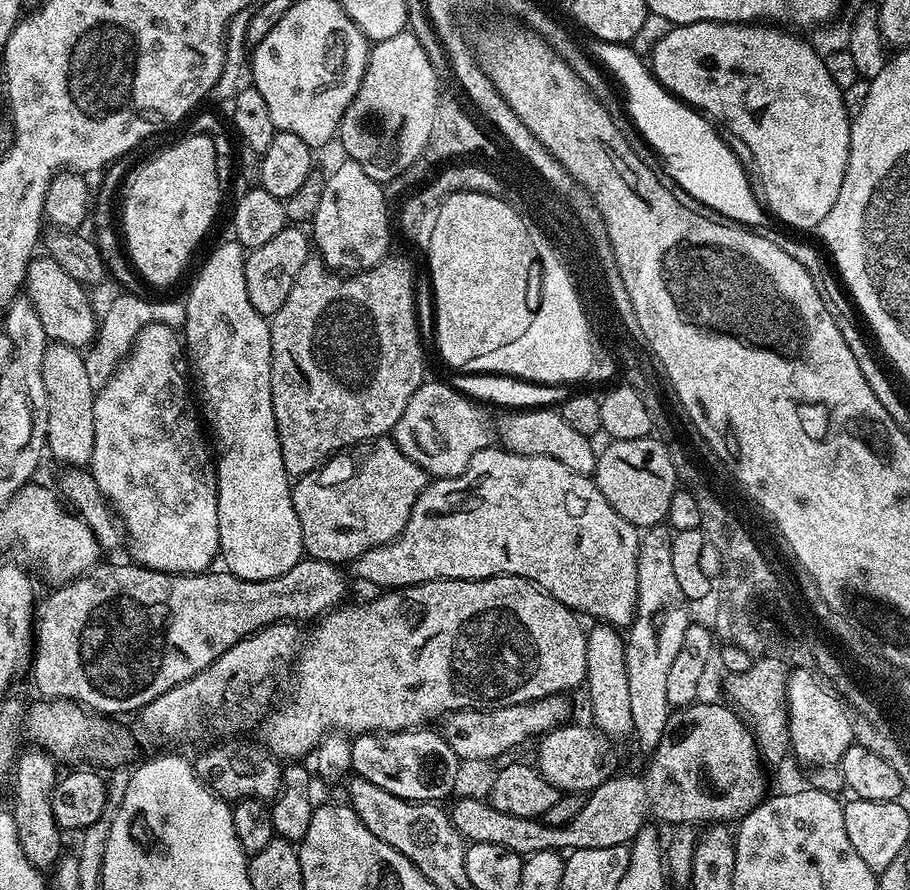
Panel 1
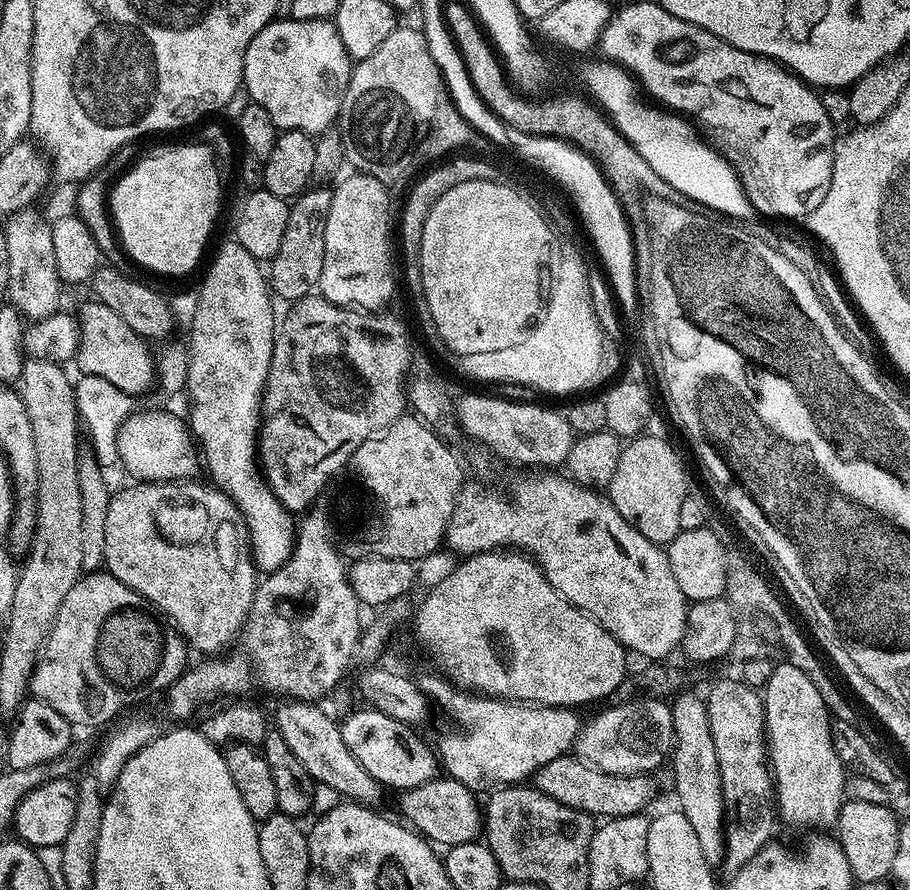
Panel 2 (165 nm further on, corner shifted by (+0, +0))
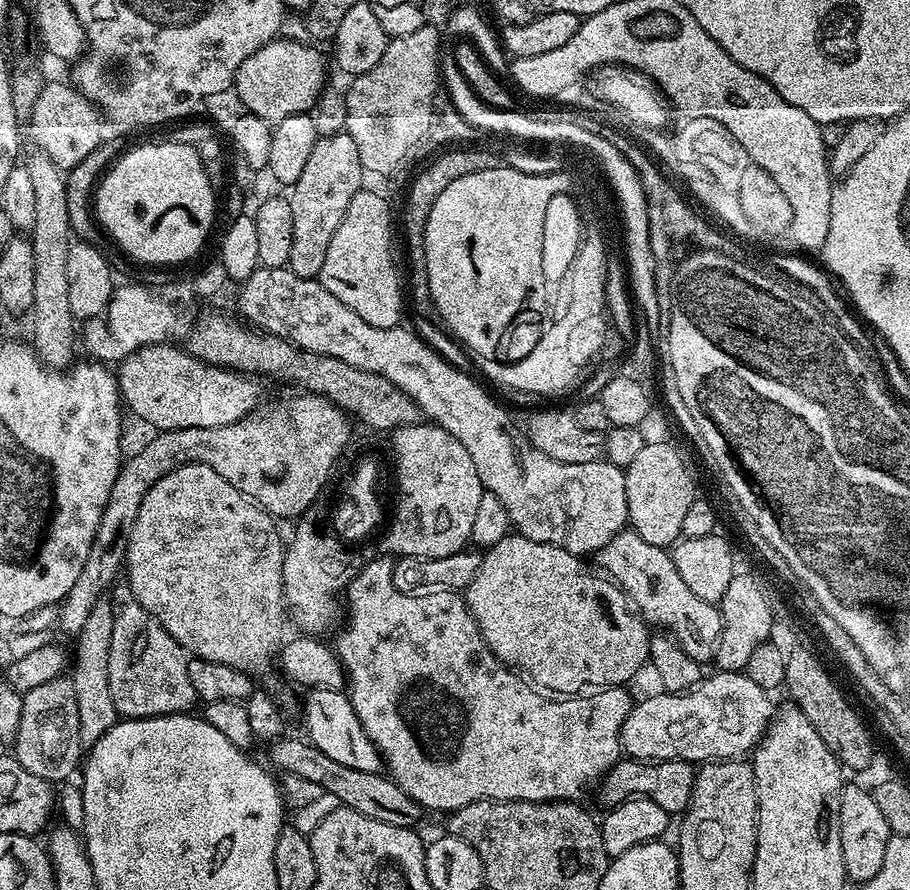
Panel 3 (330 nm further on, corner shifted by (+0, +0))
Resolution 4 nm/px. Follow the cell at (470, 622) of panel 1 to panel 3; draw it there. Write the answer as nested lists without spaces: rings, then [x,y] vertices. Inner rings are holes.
[[[519,534],[503,536],[492,548],[483,553],[480,561],[478,574],[470,582],[470,586],[463,593],[465,602],[468,604],[470,614],[475,618],[476,625],[484,635],[484,641],[490,646],[490,650],[497,658],[509,668],[519,670],[533,685],[547,690],[552,694],[580,694],[589,684],[589,689],[599,690],[601,688],[614,688],[627,685],[627,680],[632,680],[640,672],[640,667],[649,663],[648,641],[650,639],[649,625],[644,623],[640,613],[632,607],[628,595],[623,592],[620,585],[607,575],[601,574],[587,559],[570,554],[558,546],[550,546],[546,542],[534,542],[530,538]]]

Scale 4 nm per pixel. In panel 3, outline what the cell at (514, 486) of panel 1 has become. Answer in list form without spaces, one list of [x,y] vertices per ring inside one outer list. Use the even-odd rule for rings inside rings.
[[[625,530],[610,538],[610,542],[595,553],[594,560],[628,595],[632,607],[640,613],[645,624],[671,634],[686,650],[686,654],[690,654],[690,658],[707,662],[715,657],[716,643],[724,629],[719,607],[702,602],[702,598],[697,598],[686,587],[686,582],[682,582],[678,569],[674,567],[671,551],[650,546],[650,542],[644,541],[637,532]]]

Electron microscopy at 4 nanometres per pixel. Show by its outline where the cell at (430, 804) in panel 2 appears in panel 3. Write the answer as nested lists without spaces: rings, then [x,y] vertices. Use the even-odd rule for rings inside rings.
[[[291,734],[271,741],[267,748],[273,769],[281,768],[281,773],[297,775],[298,778],[306,778],[307,781],[322,786],[324,793],[336,799],[337,805],[358,810],[358,814],[366,818],[374,818],[378,822],[390,822],[390,826],[416,828],[421,823],[420,805],[415,804],[410,794],[406,794],[406,790],[402,790],[393,782],[392,777],[383,771],[350,770],[350,766],[342,766],[342,762],[334,762],[334,758],[326,758],[326,754],[322,754],[322,750],[315,748],[307,739],[299,740]]]

